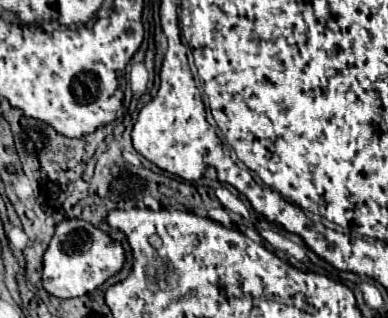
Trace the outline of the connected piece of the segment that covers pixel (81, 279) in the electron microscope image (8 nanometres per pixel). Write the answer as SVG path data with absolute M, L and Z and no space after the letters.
M62 220L56 226L56 234L44 254L42 286L56 298L74 298L94 292L110 276L122 270L126 262L126 252L120 242L112 240L106 232L94 228L86 220Z

